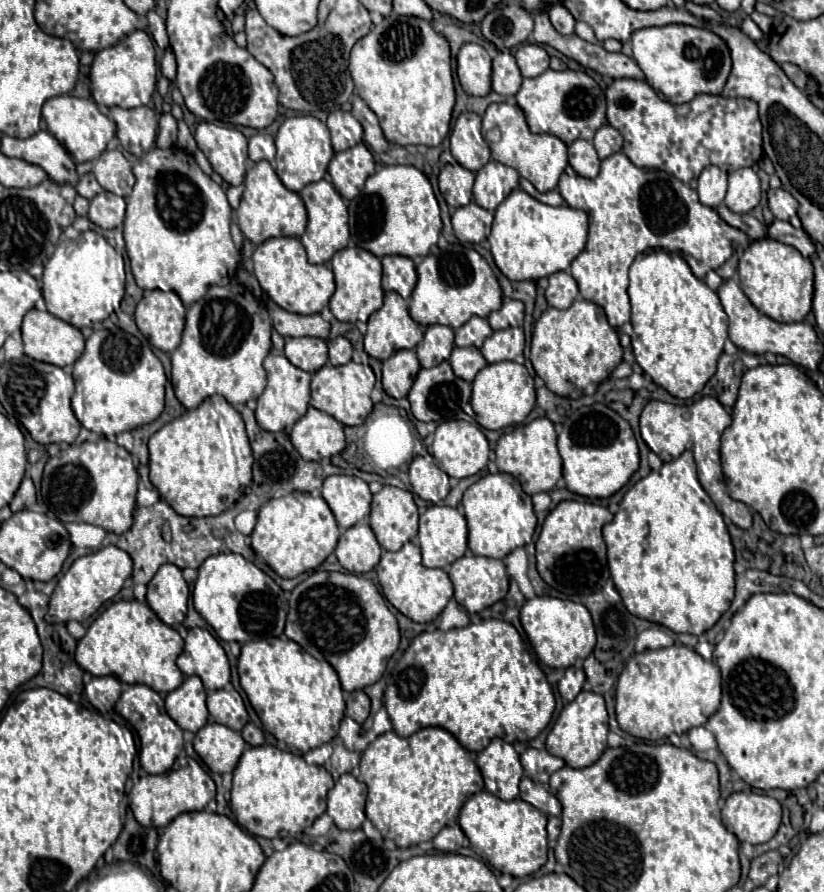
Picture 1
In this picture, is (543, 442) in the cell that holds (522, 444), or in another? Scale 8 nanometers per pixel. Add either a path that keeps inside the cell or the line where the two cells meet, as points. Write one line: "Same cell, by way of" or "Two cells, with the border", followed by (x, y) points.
Same cell, by way of (521, 450)

